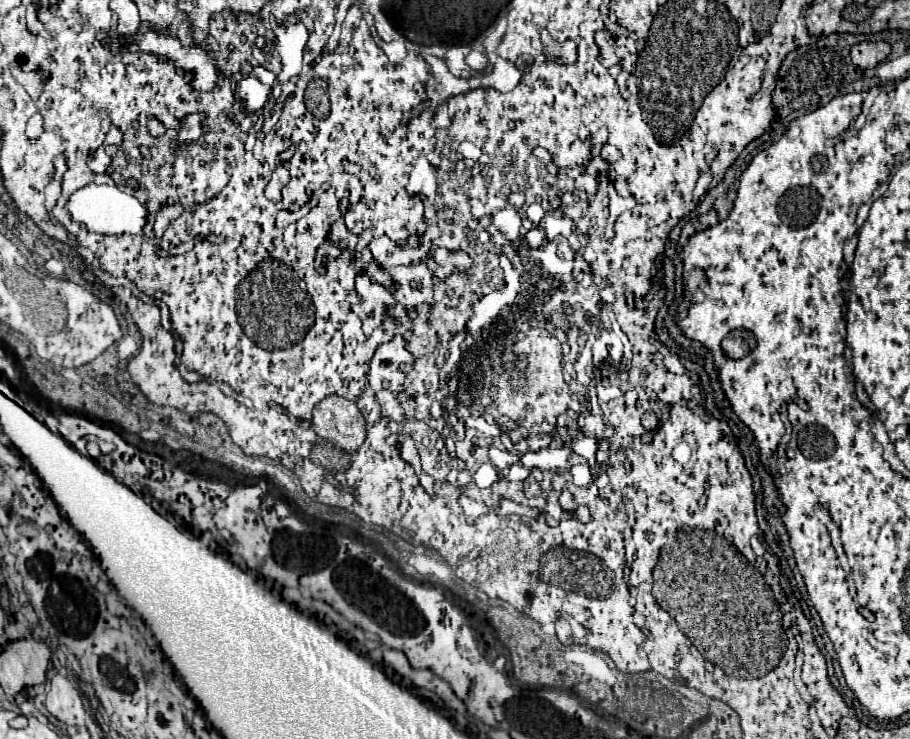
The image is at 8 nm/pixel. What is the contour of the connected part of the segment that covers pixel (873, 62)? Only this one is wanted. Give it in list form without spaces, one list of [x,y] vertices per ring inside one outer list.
[[[859,42],[851,48],[853,64],[859,68],[875,68],[879,62],[883,62],[891,52],[891,46],[887,42]]]

